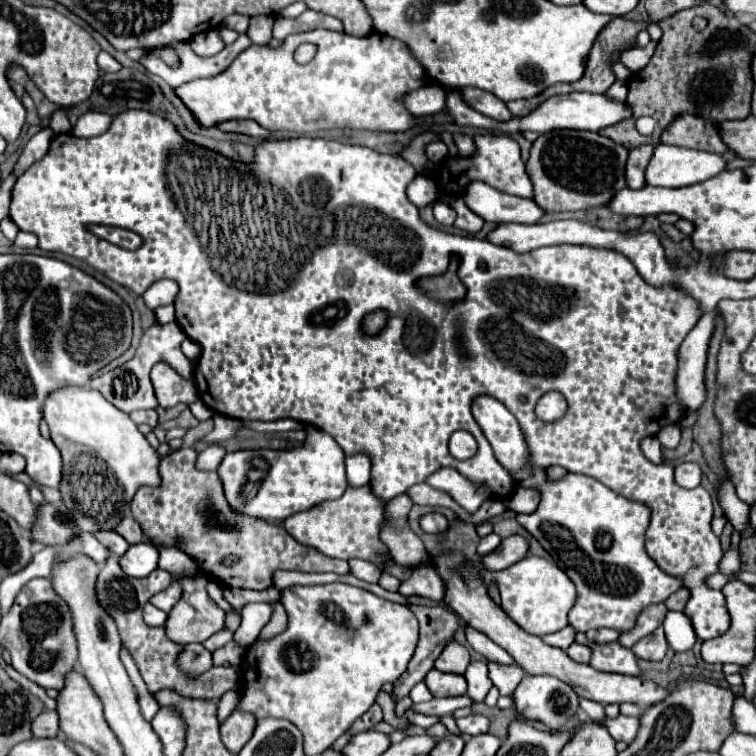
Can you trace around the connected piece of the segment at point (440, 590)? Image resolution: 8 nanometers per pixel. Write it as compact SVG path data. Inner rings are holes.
M426 566L426 568L416 568L412 576L400 584L398 592L402 592L402 596L406 598L424 596L434 602L442 602L446 596L446 584L434 566Z

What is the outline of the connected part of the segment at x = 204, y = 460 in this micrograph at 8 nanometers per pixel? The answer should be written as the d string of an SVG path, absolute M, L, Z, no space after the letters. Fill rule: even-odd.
M210 444L206 446L200 454L198 454L198 468L202 470L216 470L224 458L226 450L218 444Z

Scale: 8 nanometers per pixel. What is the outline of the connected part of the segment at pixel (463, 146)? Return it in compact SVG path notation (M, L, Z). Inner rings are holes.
M456 134L456 136L454 136L454 142L456 142L456 146L458 146L460 156L472 156L472 154L476 152L476 144L474 144L474 140L472 140L470 136Z

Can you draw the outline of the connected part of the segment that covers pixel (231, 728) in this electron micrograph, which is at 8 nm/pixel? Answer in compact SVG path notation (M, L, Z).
M232 712L220 726L220 736L224 746L232 754L238 754L244 748L244 744L252 738L254 728L256 728L256 718L252 714Z

